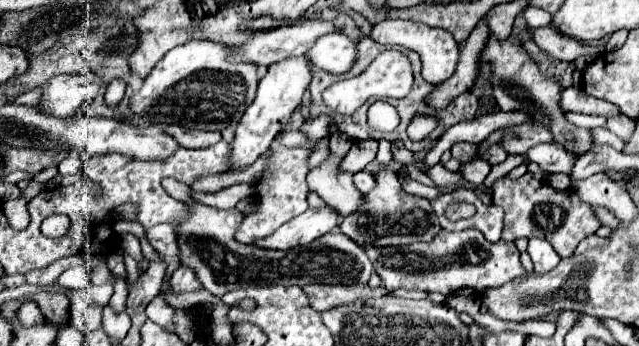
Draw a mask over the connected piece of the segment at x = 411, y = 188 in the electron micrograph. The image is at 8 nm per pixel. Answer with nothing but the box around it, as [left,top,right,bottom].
[397,170,443,200]

